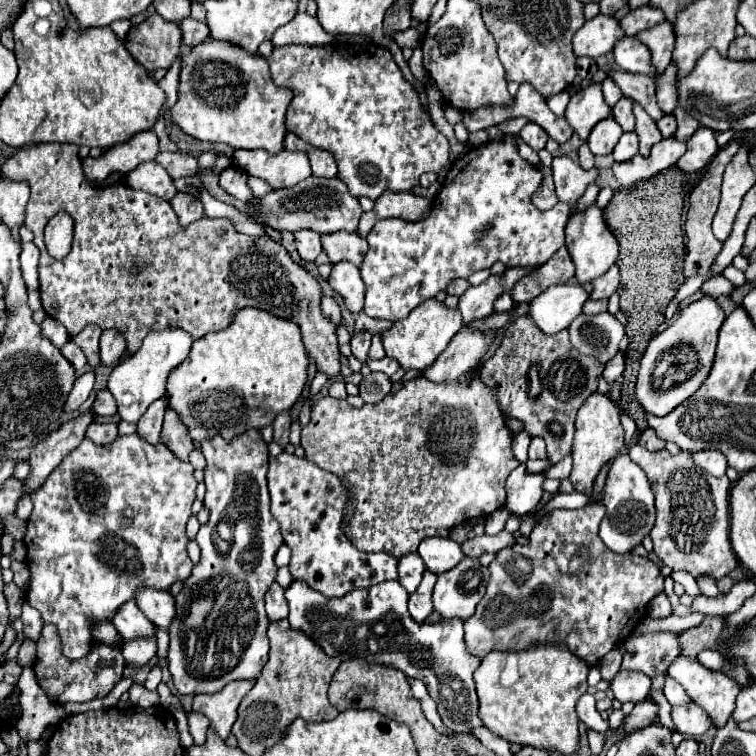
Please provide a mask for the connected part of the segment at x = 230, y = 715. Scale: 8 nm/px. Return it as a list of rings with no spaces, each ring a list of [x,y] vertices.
[[[233,681],[215,695],[195,695],[193,711],[203,713],[209,719],[209,729],[213,729],[225,741],[231,733],[231,725],[237,719],[239,701],[253,685],[255,681]]]

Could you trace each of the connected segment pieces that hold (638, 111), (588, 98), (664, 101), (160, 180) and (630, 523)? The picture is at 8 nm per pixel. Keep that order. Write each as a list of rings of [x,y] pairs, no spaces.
[[[639,103],[633,105],[633,113],[635,113],[635,119],[637,119],[635,121],[635,131],[639,135],[639,153],[649,155],[651,147],[655,143],[659,143],[663,139],[663,135],[661,135],[661,131],[657,131],[655,121],[645,113],[645,109]]]
[[[595,83],[577,91],[565,109],[565,119],[581,141],[587,141],[591,129],[607,117],[611,117],[611,109],[603,101],[601,85]]]
[[[672,62],[665,71],[665,77],[657,85],[657,103],[665,113],[671,113],[675,109],[675,105],[677,105],[677,99],[675,99],[677,91],[675,91],[675,85],[673,85],[675,73],[677,73],[677,65]]]
[[[147,161],[147,163],[139,165],[137,169],[129,171],[125,175],[125,179],[127,179],[129,187],[151,193],[151,195],[155,195],[159,199],[165,199],[165,201],[171,201],[177,193],[175,185],[173,185],[173,179],[155,161]]]
[[[627,453],[617,455],[615,461],[611,463],[607,479],[605,479],[601,503],[607,507],[607,515],[601,521],[599,535],[611,551],[615,551],[615,553],[631,551],[653,529],[655,505],[653,505],[651,483],[647,479],[647,475],[643,473],[643,469],[637,463],[633,463]]]

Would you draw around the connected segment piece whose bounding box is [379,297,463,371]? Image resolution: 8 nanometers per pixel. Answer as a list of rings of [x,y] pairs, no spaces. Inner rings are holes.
[[[433,297],[433,299],[423,301],[421,307],[415,307],[405,319],[397,321],[391,329],[379,333],[379,337],[383,341],[387,357],[397,359],[401,369],[425,371],[437,359],[437,355],[449,345],[449,341],[461,327],[463,327],[461,313]]]

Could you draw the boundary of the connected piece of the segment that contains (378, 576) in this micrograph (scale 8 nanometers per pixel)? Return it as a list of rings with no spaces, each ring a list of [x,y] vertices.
[[[283,451],[281,455],[269,459],[267,483],[271,513],[281,523],[285,545],[291,549],[289,571],[295,579],[309,583],[309,587],[327,599],[397,579],[397,559],[393,559],[393,555],[363,553],[343,533],[341,523],[345,509],[351,503],[351,495],[337,475]]]

